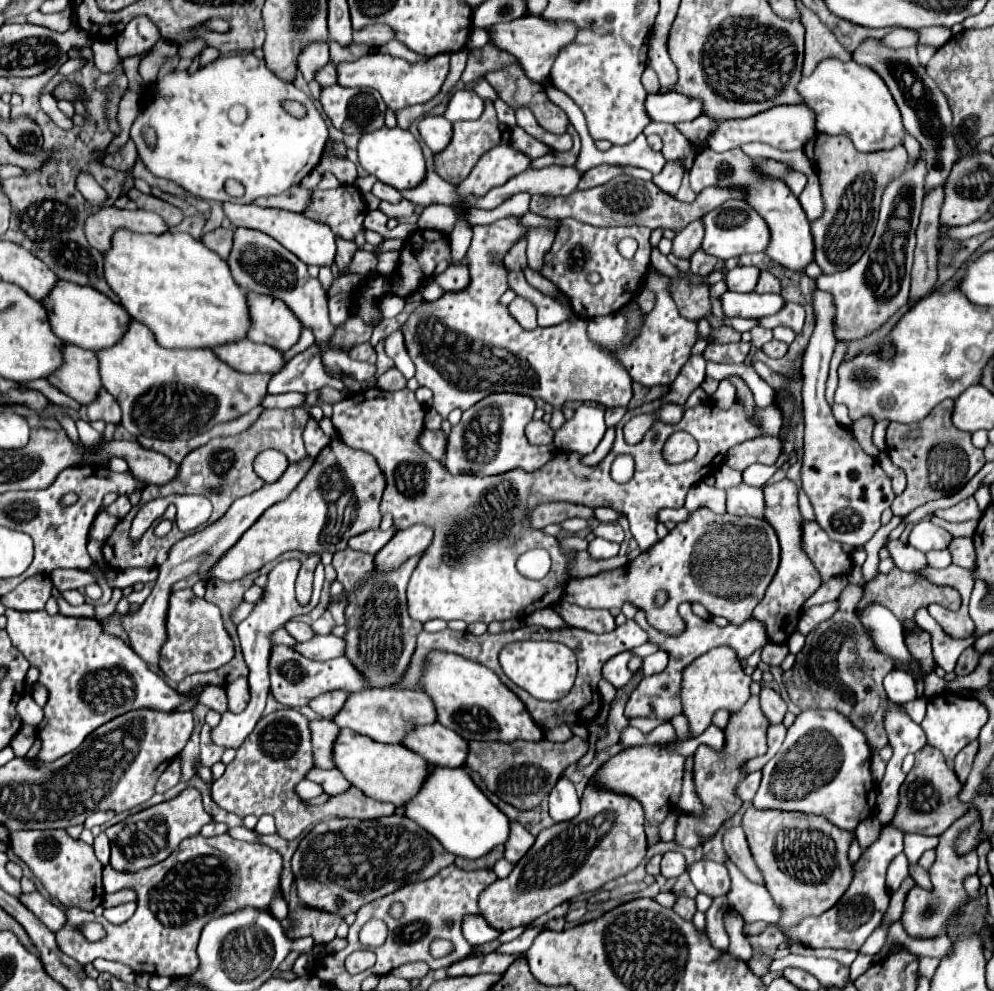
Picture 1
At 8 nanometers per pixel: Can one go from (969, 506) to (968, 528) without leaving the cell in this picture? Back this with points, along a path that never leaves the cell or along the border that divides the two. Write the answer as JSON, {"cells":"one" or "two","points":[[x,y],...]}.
{"cells":"two","points":[[933,515],[937,515],[939,518],[951,522],[964,522],[967,520],[978,521]]}

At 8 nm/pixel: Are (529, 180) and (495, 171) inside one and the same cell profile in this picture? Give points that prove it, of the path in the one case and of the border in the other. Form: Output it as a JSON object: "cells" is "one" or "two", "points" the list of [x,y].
{"cells":"two","points":[[474,206],[469,202],[470,197],[482,198],[484,195],[487,195],[489,190],[503,185],[513,176],[524,172],[529,167]]}

